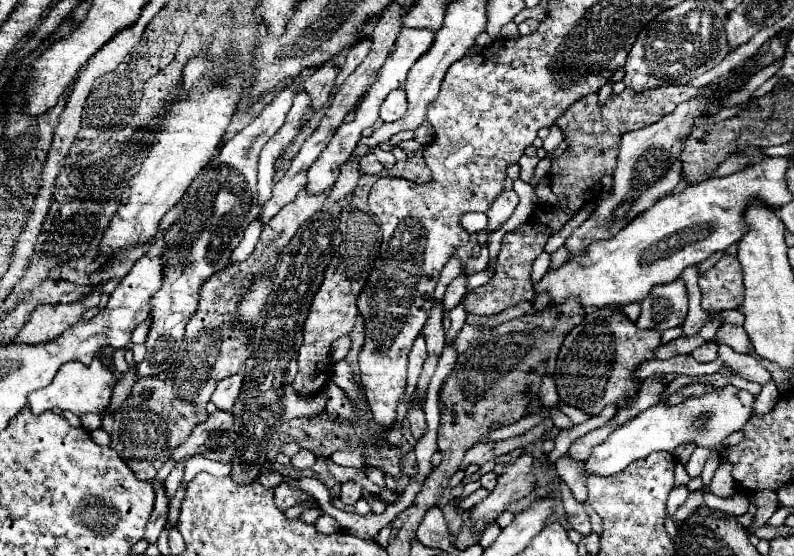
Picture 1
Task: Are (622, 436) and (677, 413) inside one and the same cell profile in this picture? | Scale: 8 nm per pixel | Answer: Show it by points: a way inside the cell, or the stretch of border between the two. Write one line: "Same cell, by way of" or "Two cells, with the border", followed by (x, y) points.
Same cell, by way of (639, 434)

